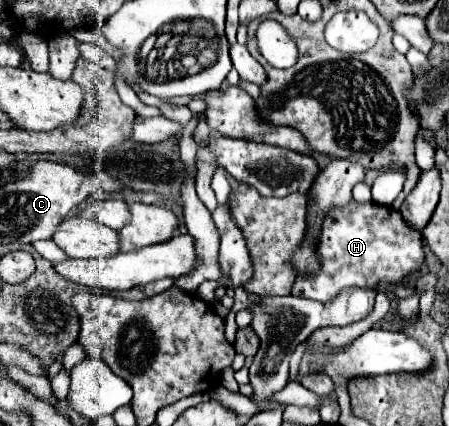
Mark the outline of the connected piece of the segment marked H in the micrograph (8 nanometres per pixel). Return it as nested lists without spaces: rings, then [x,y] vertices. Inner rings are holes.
[[[355,200],[345,204],[343,208],[333,208],[325,216],[317,250],[319,250],[319,262],[321,262],[319,272],[315,272],[315,276],[299,274],[295,284],[293,284],[293,290],[291,290],[293,296],[307,296],[307,298],[313,298],[313,300],[319,300],[319,302],[327,302],[333,296],[337,296],[339,290],[343,290],[347,286],[369,288],[377,282],[399,284],[407,276],[415,274],[423,266],[423,260],[425,260],[421,234],[405,224],[399,210],[395,210],[391,206],[379,206],[375,202],[363,202],[361,204],[361,202],[355,202]]]

